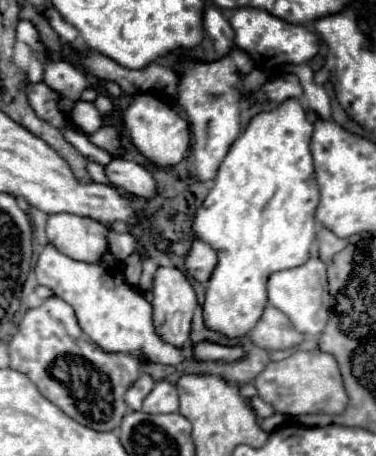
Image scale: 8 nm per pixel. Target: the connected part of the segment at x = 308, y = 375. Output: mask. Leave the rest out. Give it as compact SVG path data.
M299 351L283 361L269 363L261 375L257 375L255 389L275 413L291 417L305 413L343 413L349 401L335 357L321 351Z

